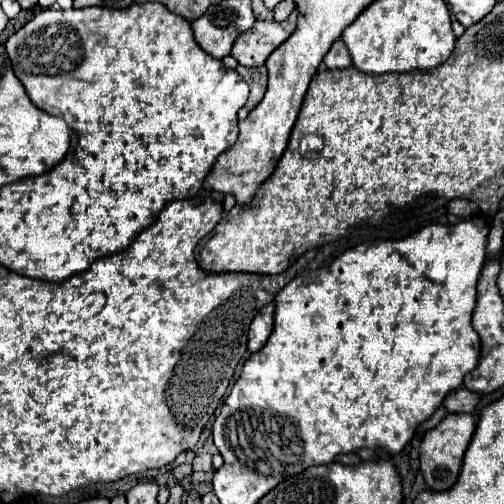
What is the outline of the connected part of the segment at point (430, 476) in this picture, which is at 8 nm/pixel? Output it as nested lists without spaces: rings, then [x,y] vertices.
[[[448,414],[436,428],[426,432],[420,444],[420,470],[426,484],[434,492],[450,490],[456,484],[462,468],[462,458],[470,444],[472,434],[474,434],[474,418],[470,414]]]

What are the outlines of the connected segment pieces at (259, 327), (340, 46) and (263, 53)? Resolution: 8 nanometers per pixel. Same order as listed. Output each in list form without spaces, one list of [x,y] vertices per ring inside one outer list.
[[[274,304],[264,306],[258,316],[252,320],[250,324],[250,332],[248,332],[248,352],[258,352],[268,336],[272,334],[272,322],[274,322]]]
[[[336,40],[332,44],[328,54],[324,56],[324,64],[328,68],[348,68],[352,64],[352,58],[350,58],[350,54],[348,54],[348,50],[346,50],[342,40]]]
[[[298,10],[290,14],[286,22],[274,22],[256,20],[252,29],[242,32],[235,40],[231,55],[248,68],[262,66],[266,58],[284,42],[290,38],[290,34],[296,28]]]

